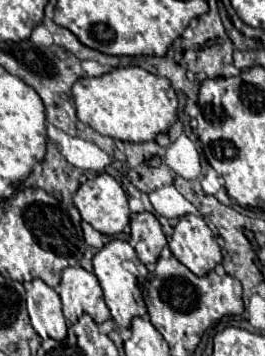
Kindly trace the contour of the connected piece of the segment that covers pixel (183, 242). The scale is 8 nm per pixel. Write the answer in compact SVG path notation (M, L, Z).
M185 215L179 219L169 249L195 275L207 275L217 263L221 263L217 237L201 215Z

